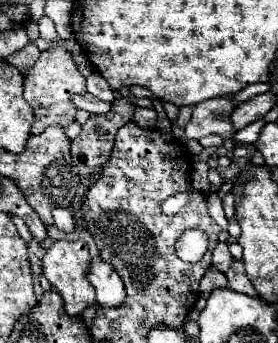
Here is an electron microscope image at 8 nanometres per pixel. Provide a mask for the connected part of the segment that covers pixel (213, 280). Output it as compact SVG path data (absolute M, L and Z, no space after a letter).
M214 265L206 271L206 275L200 281L200 289L202 291L212 291L216 287L224 287L226 285L226 275L222 271L218 271Z

